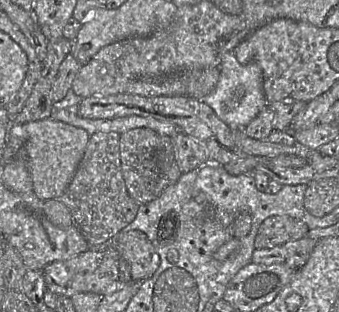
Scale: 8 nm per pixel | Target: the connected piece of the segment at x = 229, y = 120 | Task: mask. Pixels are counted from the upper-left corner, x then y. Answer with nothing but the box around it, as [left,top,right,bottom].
[203,51,267,129]

